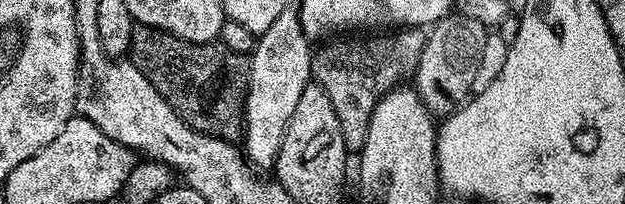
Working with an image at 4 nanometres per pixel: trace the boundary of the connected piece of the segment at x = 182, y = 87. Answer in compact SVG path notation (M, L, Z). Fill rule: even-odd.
M136 25L135 35L131 38L129 60L165 96L165 100L181 116L185 124L203 134L235 136L245 130L245 111L247 109L247 80L251 73L251 64L246 54L238 54L229 47L214 42L190 42L178 38L168 30L158 30L156 26Z

